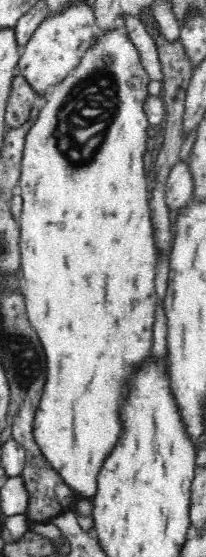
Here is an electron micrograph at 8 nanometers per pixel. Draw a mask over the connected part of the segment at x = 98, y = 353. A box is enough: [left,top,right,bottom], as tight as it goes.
[19,27,157,499]

